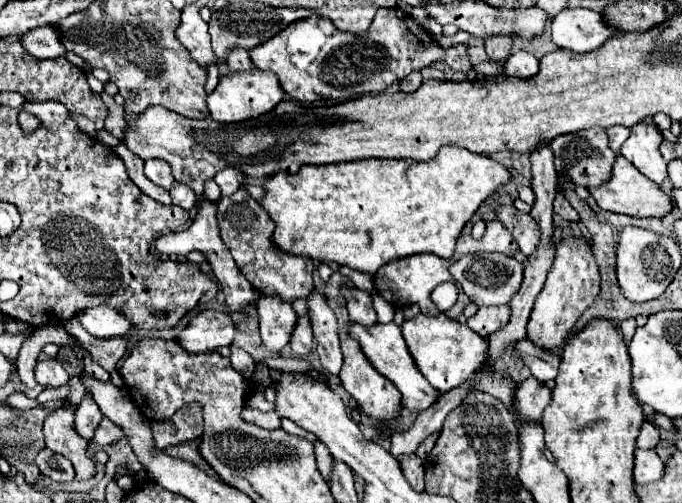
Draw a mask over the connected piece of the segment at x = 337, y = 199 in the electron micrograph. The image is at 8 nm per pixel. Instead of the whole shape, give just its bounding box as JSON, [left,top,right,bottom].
[262,147,510,275]

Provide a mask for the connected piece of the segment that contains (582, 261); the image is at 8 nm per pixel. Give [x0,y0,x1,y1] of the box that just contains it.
[528,237,600,351]

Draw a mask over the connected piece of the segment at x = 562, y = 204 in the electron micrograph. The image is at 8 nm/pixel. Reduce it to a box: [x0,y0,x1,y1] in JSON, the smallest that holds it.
[554,193,580,223]

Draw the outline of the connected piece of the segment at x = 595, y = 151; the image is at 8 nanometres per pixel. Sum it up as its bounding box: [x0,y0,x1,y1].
[550,127,616,187]

